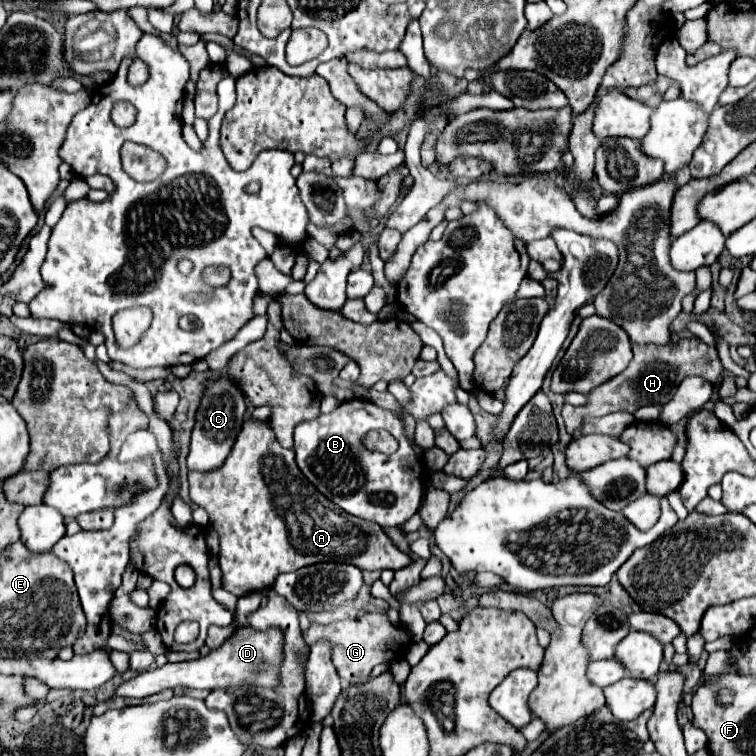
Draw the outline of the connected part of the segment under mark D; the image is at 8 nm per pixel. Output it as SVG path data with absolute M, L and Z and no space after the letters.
M239 627L221 647L209 651L209 655L183 661L167 663L153 671L145 671L125 681L115 695L124 698L142 699L157 694L167 687L193 687L193 689L229 689L235 685L257 685L273 689L279 685L279 667L283 663L283 631L273 627L267 631L255 631L253 627Z

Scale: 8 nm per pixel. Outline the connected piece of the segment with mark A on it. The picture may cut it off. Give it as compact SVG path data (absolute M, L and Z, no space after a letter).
M245 421L225 465L211 473L189 471L189 485L191 501L209 513L209 523L219 533L219 565L223 571L223 587L237 597L271 589L279 573L297 571L305 565L323 561L353 563L363 571L397 571L411 563L411 559L391 543L379 525L345 513L325 495L321 495L295 465L295 453L277 443L269 423Z

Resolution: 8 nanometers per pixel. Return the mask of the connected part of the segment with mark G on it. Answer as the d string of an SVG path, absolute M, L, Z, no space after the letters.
M365 613L359 619L337 621L329 625L311 623L311 627L303 633L303 637L309 645L313 645L319 639L327 639L331 643L331 661L339 677L347 679L349 683L361 683L367 679L367 673L371 673L375 665L403 657L411 641L409 633L401 625L389 623L385 613Z

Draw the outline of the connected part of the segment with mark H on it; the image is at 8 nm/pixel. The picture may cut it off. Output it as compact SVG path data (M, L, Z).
M679 339L677 343L671 341L671 345L665 345L665 347L633 345L633 353L635 353L635 357L623 373L619 373L617 377L611 377L609 381L595 387L587 395L587 405L583 405L583 407L565 405L563 407L563 421L565 421L565 429L569 435L575 435L581 429L583 421L591 419L591 417L603 417L603 415L609 415L615 411L635 413L643 405L661 407L671 399L671 395L675 393L675 389L679 387L679 383L685 377L699 375L699 377L707 379L709 383L715 383L719 373L723 371L717 349L709 349L699 339Z

